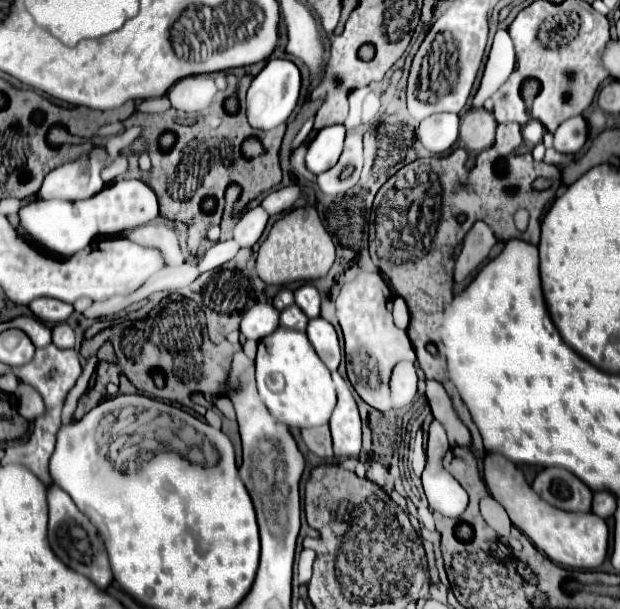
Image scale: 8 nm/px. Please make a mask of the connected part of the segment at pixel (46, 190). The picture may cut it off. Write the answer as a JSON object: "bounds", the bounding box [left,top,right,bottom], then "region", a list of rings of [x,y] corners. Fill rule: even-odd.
{"bounds":[38,147,104,201],"region":[[[96,147],[88,157],[66,163],[50,171],[42,183],[38,197],[64,199],[64,201],[94,197],[104,187],[104,181],[100,177],[102,167],[104,163],[98,161],[98,147]]]}

